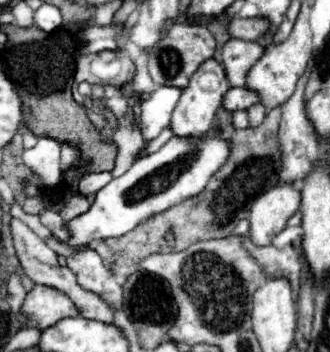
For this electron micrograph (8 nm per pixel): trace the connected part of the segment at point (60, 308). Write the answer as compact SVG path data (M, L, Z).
M34 286L24 300L22 312L24 310L28 314L30 324L40 330L54 326L64 318L80 316L78 308L72 304L72 300L66 294L48 286Z

